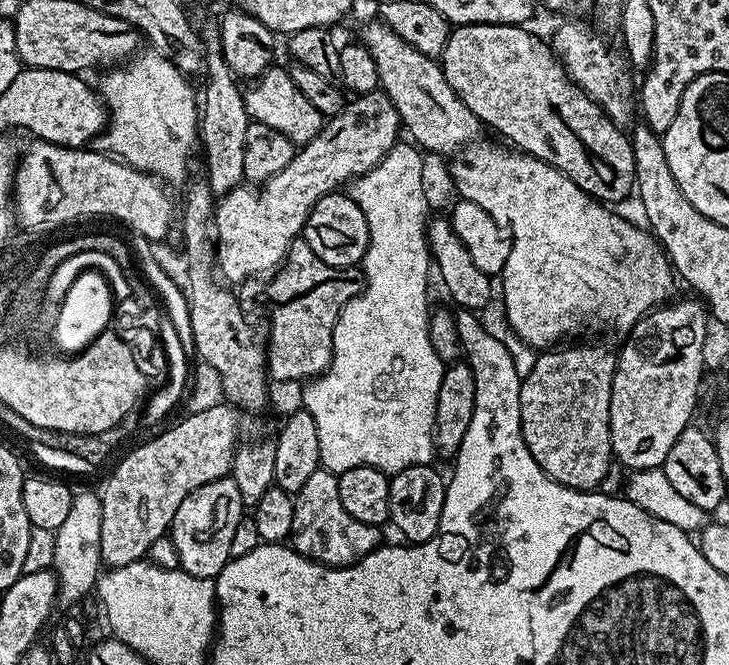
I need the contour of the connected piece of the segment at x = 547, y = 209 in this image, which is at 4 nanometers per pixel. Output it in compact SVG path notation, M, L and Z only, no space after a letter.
M473 142L466 145L465 148L460 149L459 152L455 153L451 157L450 163L452 165L449 166L448 172L452 175L452 184L457 188L460 193L458 193L459 199L469 200L470 202L474 202L474 206L482 206L482 210L486 210L486 214L490 214L490 218L494 218L494 222L498 222L499 224L503 224L508 235L512 238L512 245L510 246L510 258L506 258L506 266L504 267L504 271L500 273L498 277L498 292L504 295L504 316L508 319L508 324L511 331L514 333L519 340L524 340L531 347L537 350L548 350L553 346L559 345L561 342L567 341L564 340L567 336L576 336L579 332L584 332L587 328L593 328L596 332L628 332L631 333L633 329L635 329L636 325L640 323L641 320L644 319L645 316L648 315L649 312L653 311L657 306L663 305L665 301L669 299L673 295L672 292L672 280L674 281L674 269L668 259L668 253L664 251L663 248L660 247L659 243L643 227L635 228L634 225L631 224L628 220L623 220L622 217L619 216L616 212L611 212L611 207L605 206L599 200L593 200L592 197L585 194L585 192L579 188L569 178L566 174L562 174L562 170L558 170L554 166L550 166L544 160L539 160L538 158L534 158L533 156L529 156L519 150L513 150L511 147L503 146L504 148L499 148L496 144L484 144L485 142Z

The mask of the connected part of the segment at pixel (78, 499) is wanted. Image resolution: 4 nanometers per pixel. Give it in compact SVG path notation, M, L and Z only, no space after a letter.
M77 491L62 526L58 526L54 538L54 562L52 568L56 574L58 600L61 605L71 600L80 600L92 588L96 575L102 569L100 543L102 542L102 506L99 495L92 492Z

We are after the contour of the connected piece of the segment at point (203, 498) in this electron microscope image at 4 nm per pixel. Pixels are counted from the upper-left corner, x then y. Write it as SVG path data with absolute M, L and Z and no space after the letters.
M232 479L215 480L206 486L198 486L198 490L191 492L182 506L178 506L178 514L174 514L170 529L172 541L178 549L179 571L194 578L215 578L232 559L230 545L234 530L238 530L238 522L245 516L244 499L242 494L238 494L238 486Z

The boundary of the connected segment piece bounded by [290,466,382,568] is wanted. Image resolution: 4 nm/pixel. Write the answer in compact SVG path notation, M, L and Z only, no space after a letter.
M323 466L316 468L314 474L310 474L308 481L302 485L302 490L294 493L294 499L296 505L294 506L294 526L290 537L290 547L307 560L316 560L328 568L346 568L359 562L374 549L381 547L381 529L377 525L358 522L358 518L346 514L345 508L342 507L342 498L338 498L337 473L329 472Z

